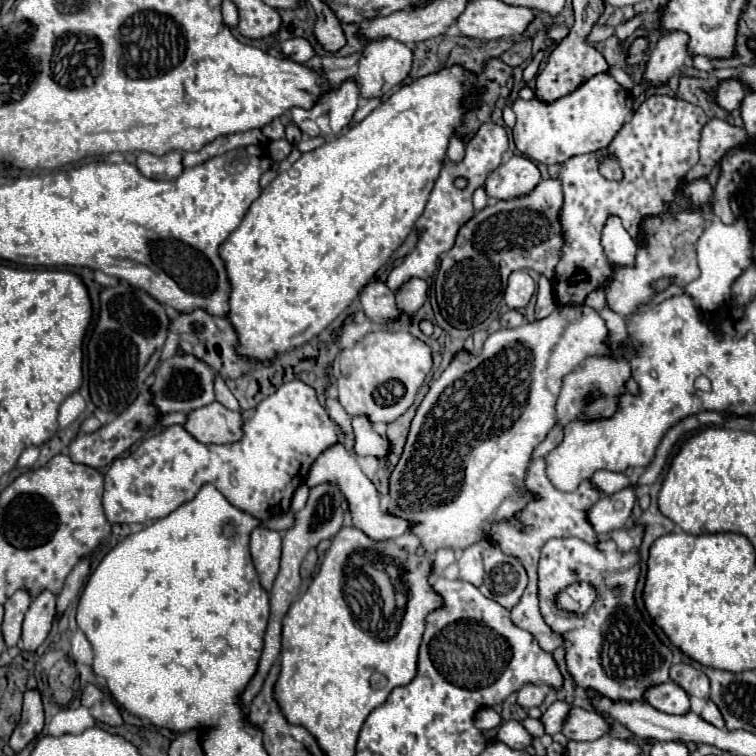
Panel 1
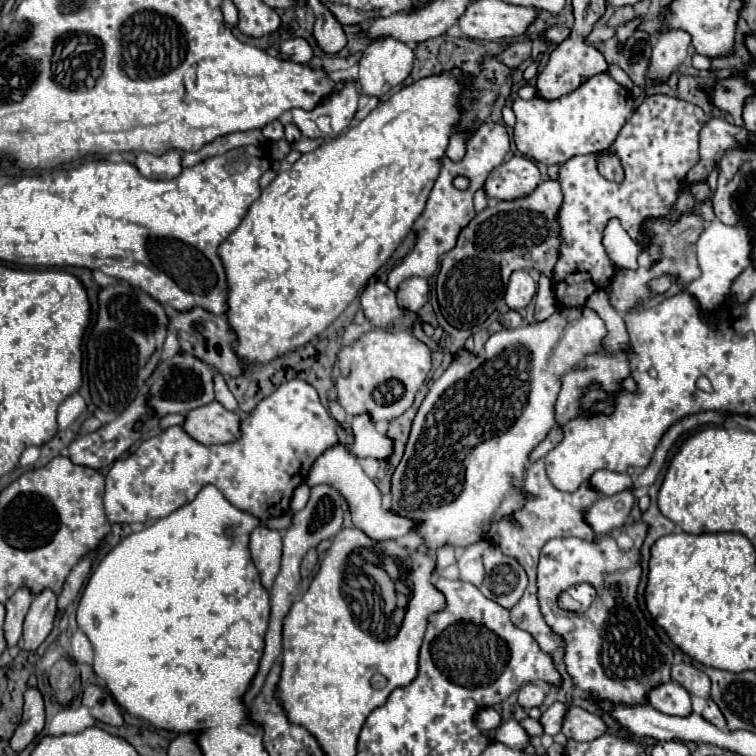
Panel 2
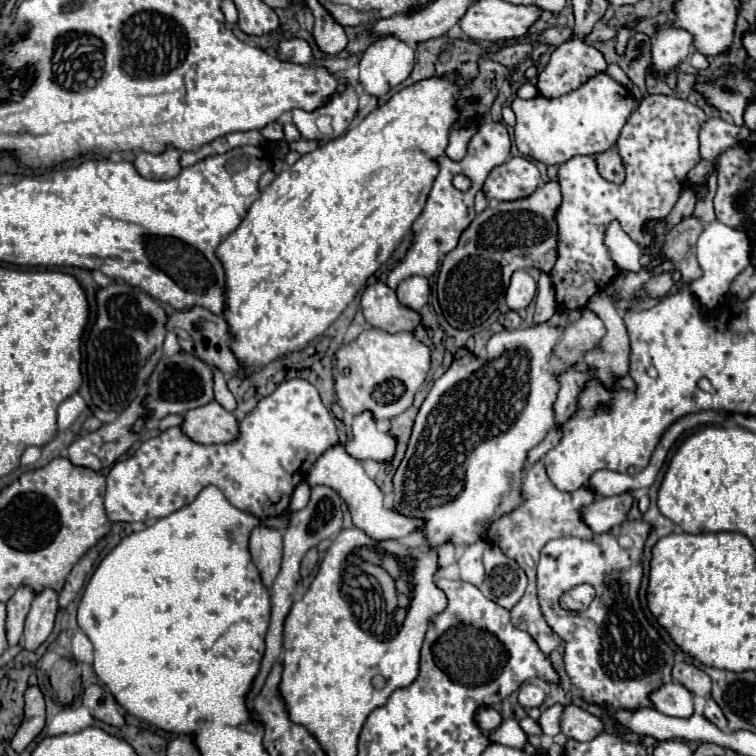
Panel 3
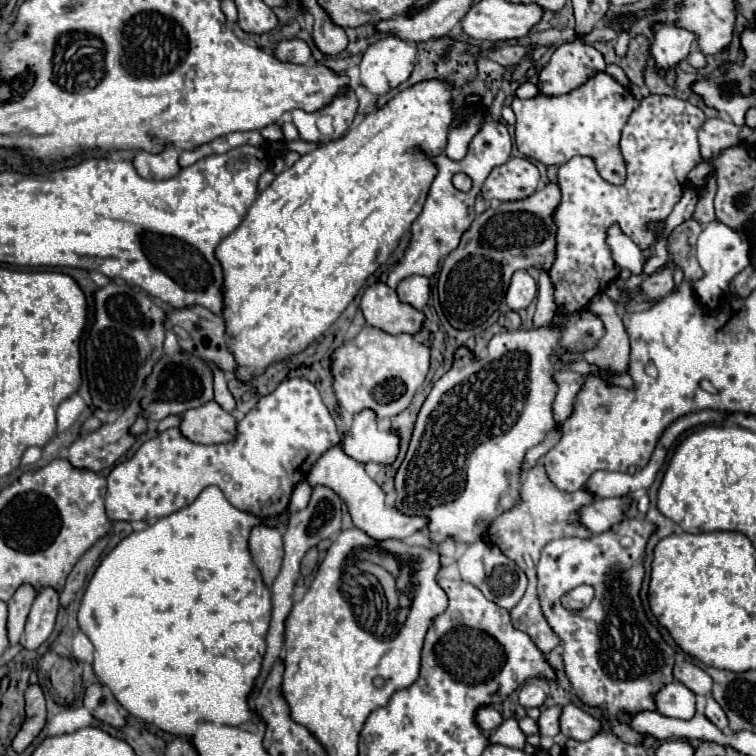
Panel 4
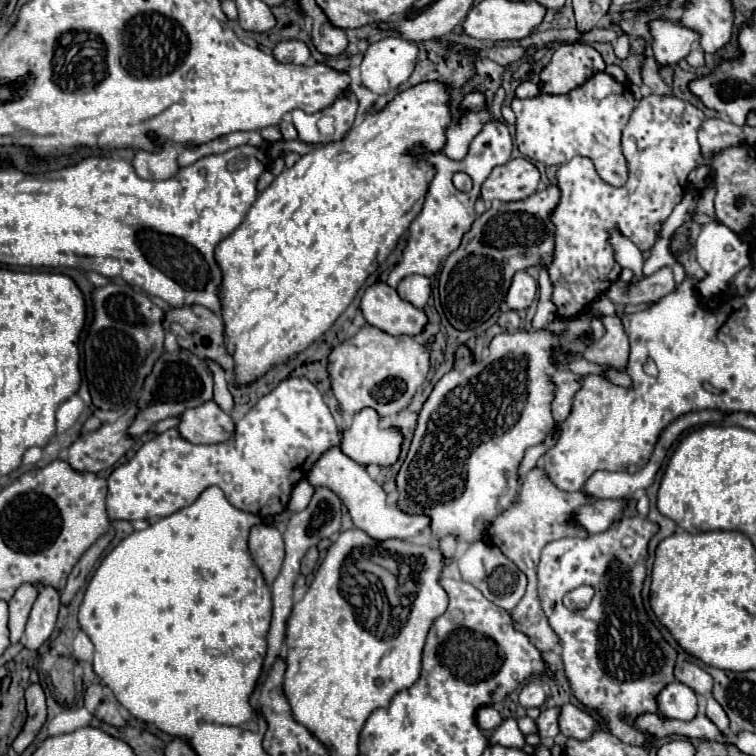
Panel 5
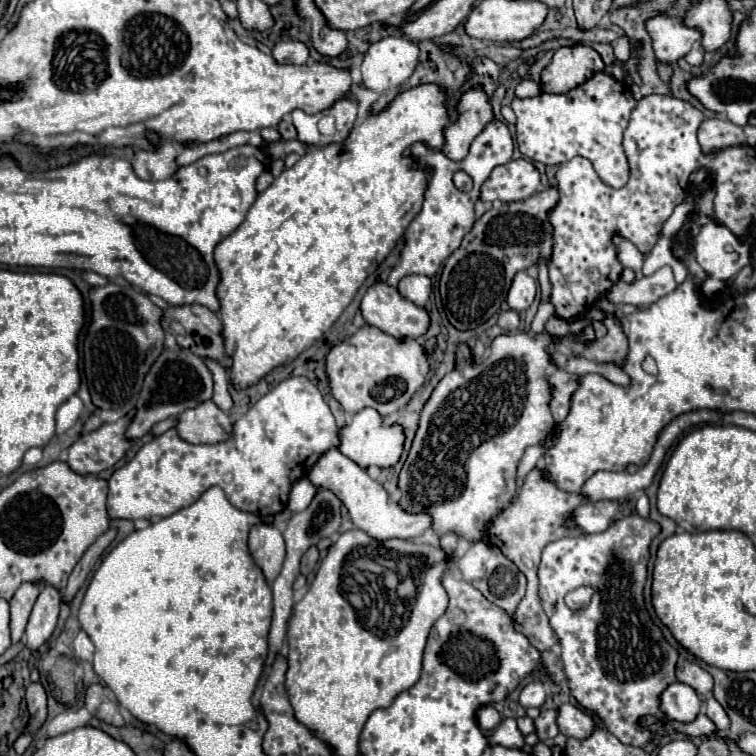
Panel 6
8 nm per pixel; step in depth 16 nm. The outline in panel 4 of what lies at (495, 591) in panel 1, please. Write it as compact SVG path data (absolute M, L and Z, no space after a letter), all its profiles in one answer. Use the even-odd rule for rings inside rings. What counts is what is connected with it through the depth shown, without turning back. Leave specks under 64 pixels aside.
M480 540L480 542L470 544L464 556L458 560L458 566L460 566L460 576L464 582L474 584L488 600L492 600L494 604L506 610L512 610L526 592L526 574L516 566L514 560L506 558L500 552L500 548L494 546L492 542Z

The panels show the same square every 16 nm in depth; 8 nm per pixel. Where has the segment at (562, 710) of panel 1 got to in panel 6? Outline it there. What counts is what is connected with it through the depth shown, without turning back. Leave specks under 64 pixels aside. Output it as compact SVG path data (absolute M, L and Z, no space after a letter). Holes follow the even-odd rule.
M558 708L544 710L544 712L540 712L540 716L534 720L534 724L536 724L536 734L538 734L538 738L540 738L540 740L554 738L554 736L558 734L556 712L558 712Z

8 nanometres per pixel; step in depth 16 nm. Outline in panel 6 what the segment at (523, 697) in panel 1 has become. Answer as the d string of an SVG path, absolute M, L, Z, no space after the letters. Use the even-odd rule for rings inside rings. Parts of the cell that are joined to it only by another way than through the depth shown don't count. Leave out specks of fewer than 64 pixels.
M530 682L526 684L526 688L522 688L520 692L520 704L524 708L530 708L530 706L542 706L546 700L546 692L542 688L540 682Z

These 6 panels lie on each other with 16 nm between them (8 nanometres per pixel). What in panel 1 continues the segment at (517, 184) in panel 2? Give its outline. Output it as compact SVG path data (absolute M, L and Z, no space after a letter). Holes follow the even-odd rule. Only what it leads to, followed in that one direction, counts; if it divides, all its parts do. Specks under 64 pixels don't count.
M512 156L488 176L484 188L488 196L494 196L498 200L512 200L516 196L532 192L540 180L540 170L532 160L524 156Z

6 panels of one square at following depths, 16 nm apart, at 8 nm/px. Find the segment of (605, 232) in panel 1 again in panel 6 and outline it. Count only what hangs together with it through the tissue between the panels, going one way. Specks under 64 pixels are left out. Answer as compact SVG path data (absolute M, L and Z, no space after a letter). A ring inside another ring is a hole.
M618 234L612 236L612 244L616 246L616 258L620 260L620 264L622 264L624 268L634 270L634 274L640 276L640 274L642 274L644 254L642 254L630 240L624 240L624 238L618 236Z

